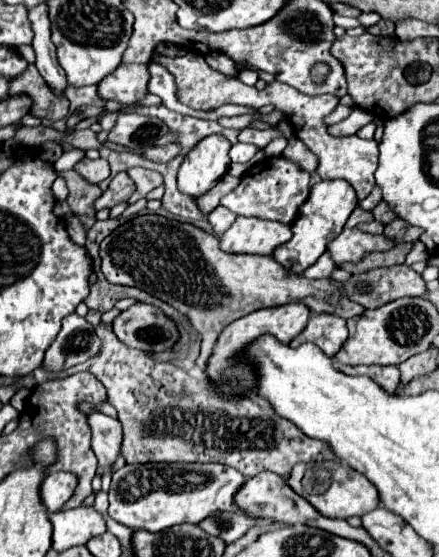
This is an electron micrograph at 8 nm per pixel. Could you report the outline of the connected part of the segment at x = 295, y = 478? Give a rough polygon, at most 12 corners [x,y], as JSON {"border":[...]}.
{"border":[[322,461],[332,485],[324,495],[302,489],[306,463],[288,485],[318,513],[348,519],[378,507],[376,487],[340,461]]}

